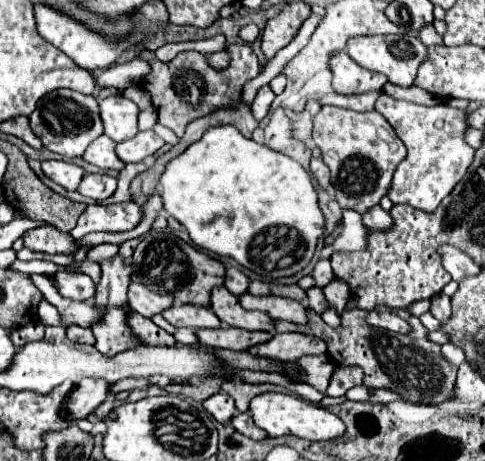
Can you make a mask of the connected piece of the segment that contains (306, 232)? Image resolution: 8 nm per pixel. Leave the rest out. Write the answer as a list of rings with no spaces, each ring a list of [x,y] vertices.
[[[232,125],[210,127],[210,129],[202,135],[200,141],[192,143],[182,155],[174,157],[174,159],[166,165],[164,173],[160,175],[156,189],[160,191],[164,209],[166,209],[174,219],[178,219],[178,221],[186,227],[186,231],[190,233],[190,239],[192,239],[192,243],[194,243],[196,247],[206,249],[206,251],[216,253],[216,255],[234,257],[242,267],[246,267],[246,269],[250,269],[250,271],[254,271],[254,273],[260,273],[260,279],[266,279],[266,281],[278,281],[278,279],[282,279],[282,277],[290,277],[290,275],[298,273],[302,267],[306,267],[306,263],[308,263],[308,261],[312,259],[312,255],[314,255],[314,247],[316,247],[318,237],[322,237],[324,215],[322,215],[322,211],[318,209],[318,195],[316,195],[316,191],[314,191],[314,185],[312,185],[310,175],[308,175],[294,159],[290,159],[290,157],[286,157],[286,155],[282,155],[282,153],[278,153],[278,151],[266,147],[266,145],[260,145],[260,143],[256,143],[256,141],[252,141],[252,139],[246,139],[246,137],[244,137],[236,127],[232,127]]]

